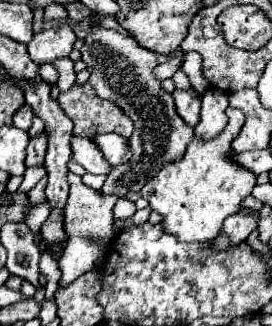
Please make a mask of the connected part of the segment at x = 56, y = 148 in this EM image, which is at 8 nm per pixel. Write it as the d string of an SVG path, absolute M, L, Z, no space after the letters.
M41 85L41 89L33 89L33 93L25 93L25 101L33 107L35 115L43 119L43 123L47 127L47 137L49 137L49 147L47 147L47 157L45 157L45 171L47 171L45 195L47 195L49 203L53 205L53 211L51 211L49 219L41 227L41 237L43 237L41 251L49 251L49 241L61 241L61 233L65 233L61 221L63 221L63 207L65 207L67 193L69 193L69 181L67 181L69 169L67 169L67 163L71 159L69 137L71 137L71 131L73 131L73 121L65 115L65 111L59 107L57 101L51 101L49 91L51 89L45 89L45 85Z

